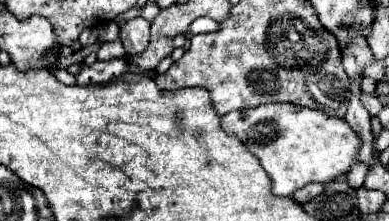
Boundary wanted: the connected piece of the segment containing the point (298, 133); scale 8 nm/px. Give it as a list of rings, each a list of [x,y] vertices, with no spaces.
[[[269,103],[269,105],[259,105],[253,109],[241,109],[225,115],[221,119],[221,125],[225,131],[235,133],[247,149],[261,161],[263,169],[273,181],[273,195],[281,197],[291,197],[297,189],[309,185],[309,183],[323,183],[329,185],[341,177],[345,177],[351,171],[351,165],[357,163],[357,155],[361,149],[361,137],[349,127],[345,119],[325,115],[321,111],[309,109],[309,107],[299,107],[291,103]]]

